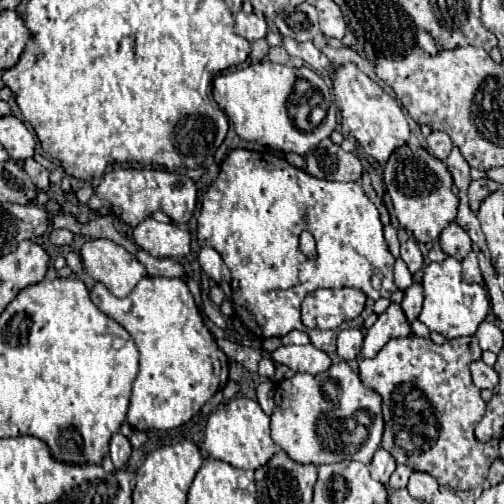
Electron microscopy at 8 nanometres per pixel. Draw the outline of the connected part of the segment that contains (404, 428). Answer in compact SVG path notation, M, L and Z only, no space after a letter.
M408 335L402 339L390 339L376 357L358 361L362 383L382 395L382 447L396 459L396 463L408 465L412 471L430 473L438 481L438 485L452 487L454 491L468 491L482 485L486 481L492 461L498 457L496 439L480 443L474 437L474 429L486 411L480 389L474 387L470 377L470 363L480 359L480 355L482 349L476 337L458 337L444 345L436 345L432 339Z

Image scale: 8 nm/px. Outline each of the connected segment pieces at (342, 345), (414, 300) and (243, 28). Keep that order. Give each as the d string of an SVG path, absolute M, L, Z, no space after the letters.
M344 329L338 333L338 357L344 361L356 359L362 349L362 333L358 329Z
M414 283L412 287L408 287L404 291L404 301L400 305L402 305L402 311L408 319L408 323L412 323L420 315L422 301L424 301L424 295L422 295L422 285L420 283Z
M238 11L238 13L236 13L236 25L234 25L234 31L236 31L240 37L248 39L248 41L256 41L256 39L266 37L268 25L266 25L264 17L260 17L260 15Z

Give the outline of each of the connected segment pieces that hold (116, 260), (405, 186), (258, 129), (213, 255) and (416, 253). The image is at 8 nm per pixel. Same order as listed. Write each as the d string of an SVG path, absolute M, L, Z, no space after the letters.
M110 239L86 241L80 249L80 257L90 277L104 283L116 297L126 297L136 283L146 277L146 267Z
M408 145L396 147L384 165L384 183L392 197L398 223L410 231L416 241L430 243L438 239L442 229L456 219L460 199L452 191L452 175L446 163L436 159L428 149L410 149Z
M260 61L260 63L248 65L246 69L216 75L214 83L212 83L212 97L222 107L222 111L228 115L228 119L234 123L234 129L236 129L238 137L242 137L244 141L256 141L256 143L268 145L272 149L278 149L278 151L306 155L324 137L329 137L332 134L338 121L337 108L330 107L326 109L326 117L320 121L320 125L316 125L312 131L304 133L294 125L292 119L290 119L286 103L288 103L288 97L294 91L296 81L300 81L304 77L308 77L310 85L314 89L318 89L322 95L326 95L326 97L330 95L328 87L324 85L324 79L308 67L298 69L298 67L292 67L292 65Z
M202 247L198 253L198 263L202 267L202 271L214 279L218 285L222 283L230 283L230 271L226 267L226 263L222 261L222 257L218 255L218 251L214 251L212 247Z
M408 239L406 243L402 243L400 257L408 265L408 269L410 269L412 275L424 267L424 257L422 257L422 253L420 253L420 249L418 249L418 245L416 245L414 239Z

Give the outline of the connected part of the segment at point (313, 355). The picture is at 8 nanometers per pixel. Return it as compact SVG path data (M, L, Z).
M312 343L308 345L282 345L272 353L276 363L282 363L300 373L322 373L332 365L330 357L316 349Z

